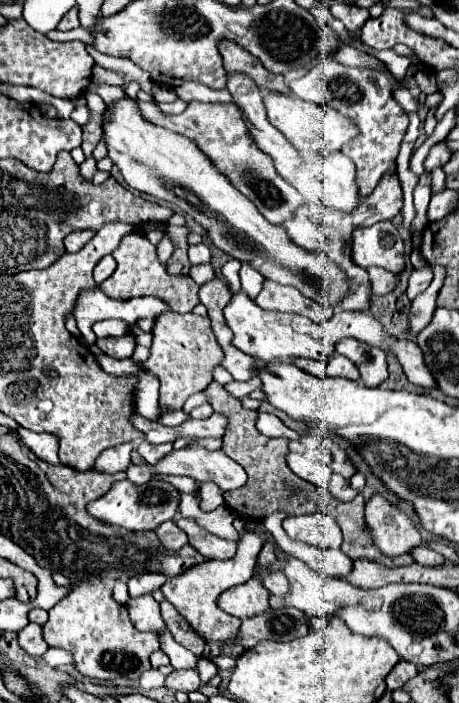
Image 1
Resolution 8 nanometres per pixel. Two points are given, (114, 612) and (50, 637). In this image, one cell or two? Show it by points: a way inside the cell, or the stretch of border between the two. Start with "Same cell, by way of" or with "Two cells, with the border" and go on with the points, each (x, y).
Same cell, by way of (114, 616)

